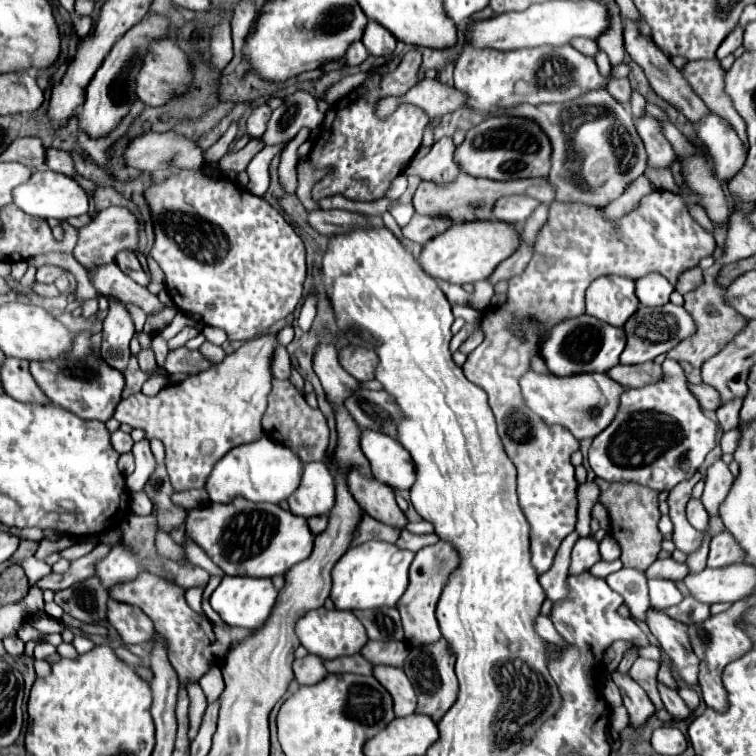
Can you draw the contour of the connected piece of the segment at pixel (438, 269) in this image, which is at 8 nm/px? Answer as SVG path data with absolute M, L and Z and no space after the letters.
M460 223L460 227L448 227L444 233L430 239L418 257L420 267L434 279L442 279L454 285L476 283L488 279L492 271L508 259L518 247L518 229L506 223Z

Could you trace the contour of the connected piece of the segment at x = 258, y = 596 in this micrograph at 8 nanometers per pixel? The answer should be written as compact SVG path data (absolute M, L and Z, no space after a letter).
M224 577L218 589L210 597L212 609L226 621L228 625L234 627L244 627L244 629L260 629L264 621L268 619L274 601L276 601L278 591L272 585L272 579L256 579L256 577Z

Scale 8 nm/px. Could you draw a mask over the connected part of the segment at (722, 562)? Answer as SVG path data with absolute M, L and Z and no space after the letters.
M722 531L718 535L712 537L710 543L710 555L708 555L708 567L712 569L720 569L732 563L740 563L742 561L742 551L738 547L738 543L732 539L732 533Z

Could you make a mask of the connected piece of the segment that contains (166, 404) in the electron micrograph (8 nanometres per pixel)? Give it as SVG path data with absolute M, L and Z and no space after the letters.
M262 335L244 343L238 351L224 357L222 363L212 365L208 371L198 375L190 375L180 383L172 383L164 387L156 397L146 397L144 393L130 395L122 399L116 407L116 421L126 423L130 427L142 427L146 431L146 439L162 439L162 433L170 433L170 457L174 457L174 491L188 489L204 489L206 479L210 477L212 467L232 449L244 443L252 443L264 435L260 419L266 409L266 395L270 391L270 359L276 347L274 335Z

